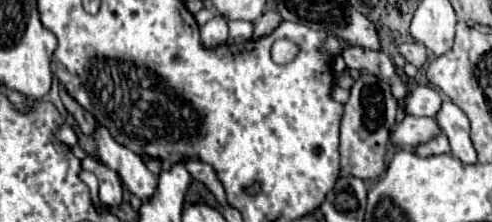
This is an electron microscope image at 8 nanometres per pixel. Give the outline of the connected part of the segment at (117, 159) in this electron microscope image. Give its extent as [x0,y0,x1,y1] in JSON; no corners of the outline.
[92,126,156,200]

